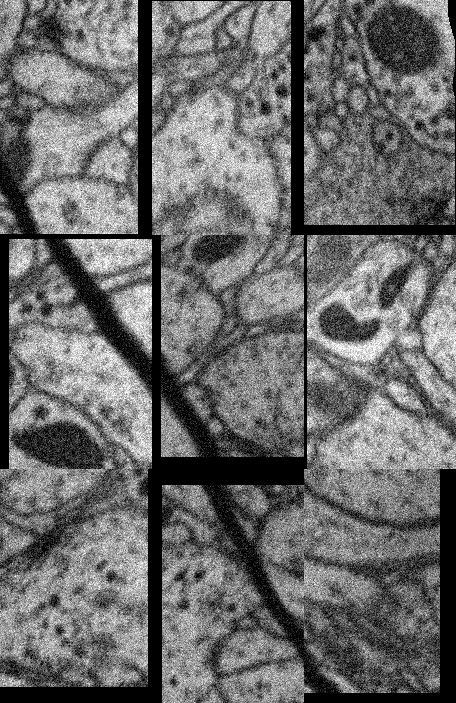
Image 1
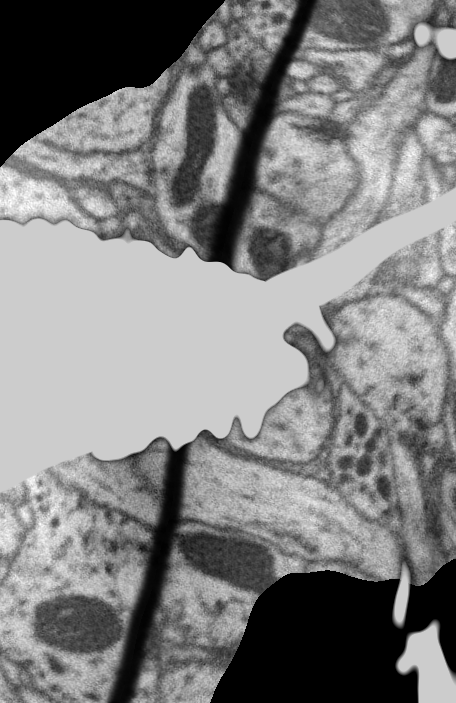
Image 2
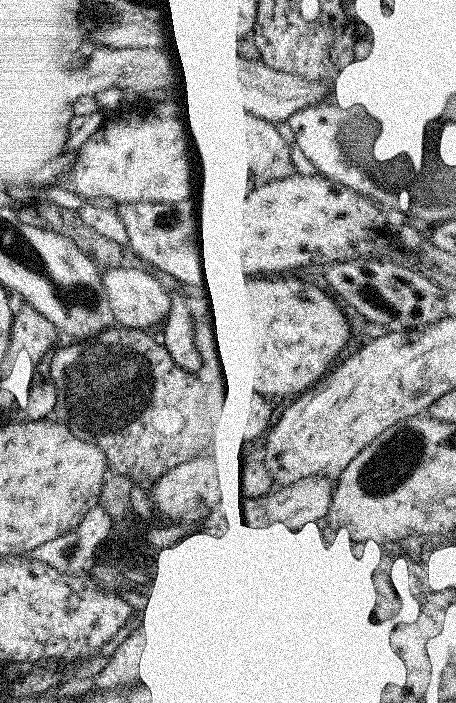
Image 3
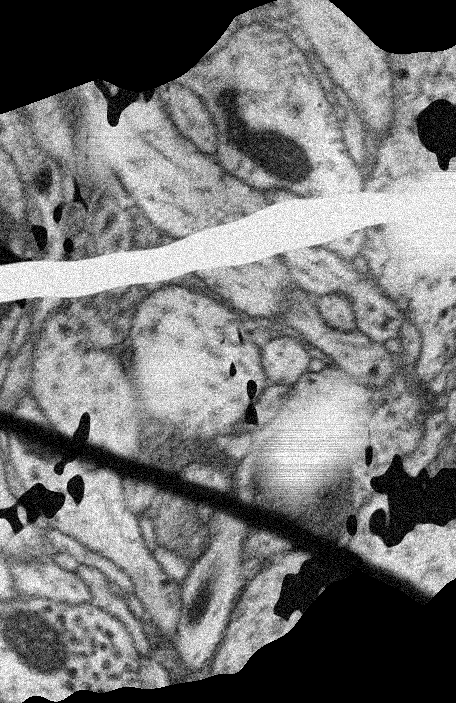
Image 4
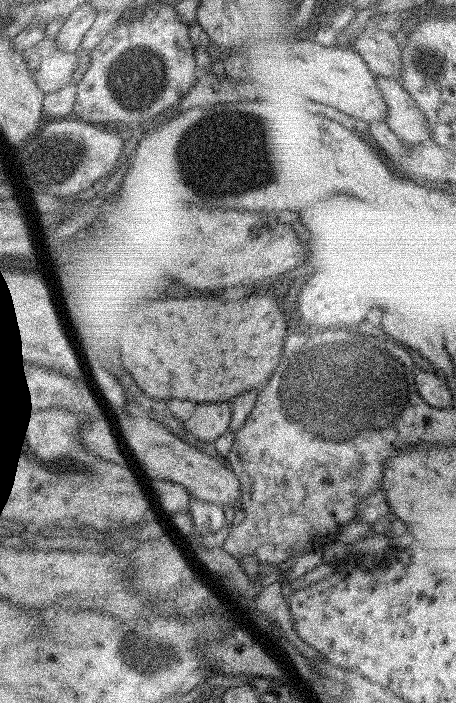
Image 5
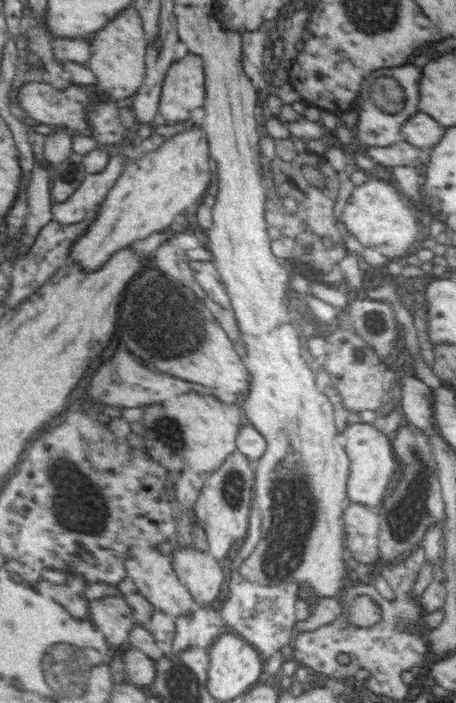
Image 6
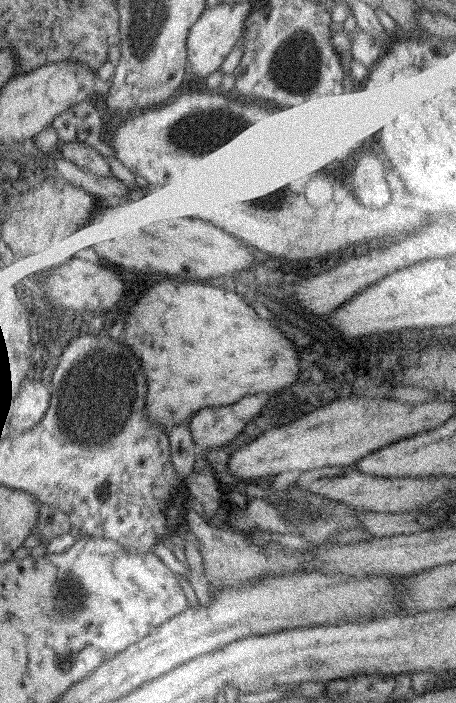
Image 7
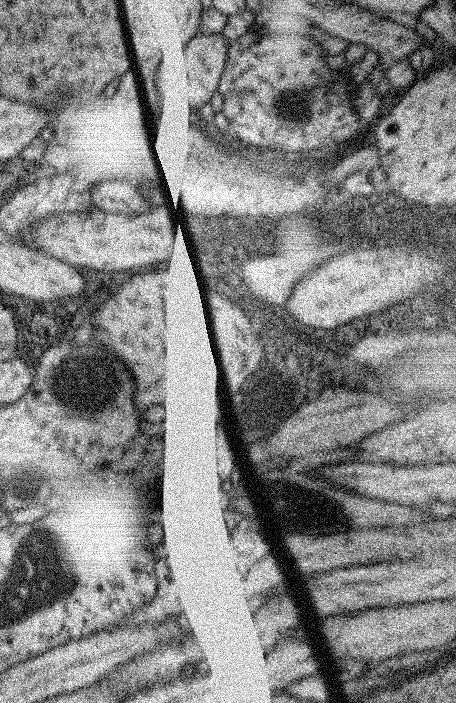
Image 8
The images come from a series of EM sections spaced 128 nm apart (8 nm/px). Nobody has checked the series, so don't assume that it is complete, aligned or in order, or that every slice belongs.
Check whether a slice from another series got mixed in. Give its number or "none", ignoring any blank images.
6

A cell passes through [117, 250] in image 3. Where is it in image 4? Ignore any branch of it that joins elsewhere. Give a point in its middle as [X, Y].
[176, 527]

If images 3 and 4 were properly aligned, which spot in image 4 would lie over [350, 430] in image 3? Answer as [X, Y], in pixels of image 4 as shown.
[243, 203]

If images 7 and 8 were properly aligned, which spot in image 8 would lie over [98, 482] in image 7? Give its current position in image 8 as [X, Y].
[90, 460]

